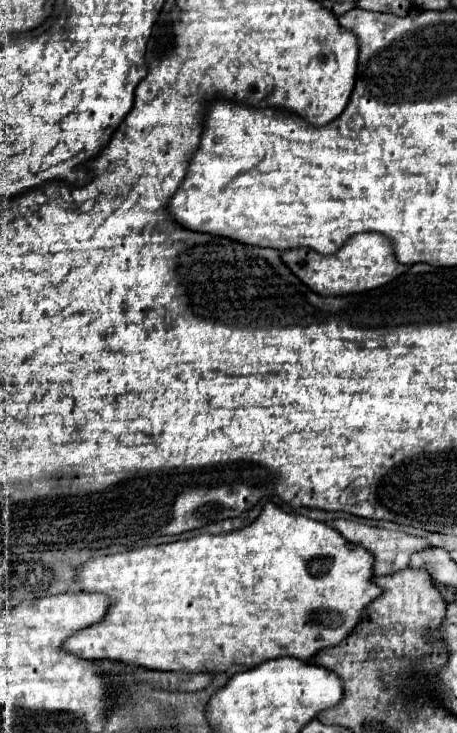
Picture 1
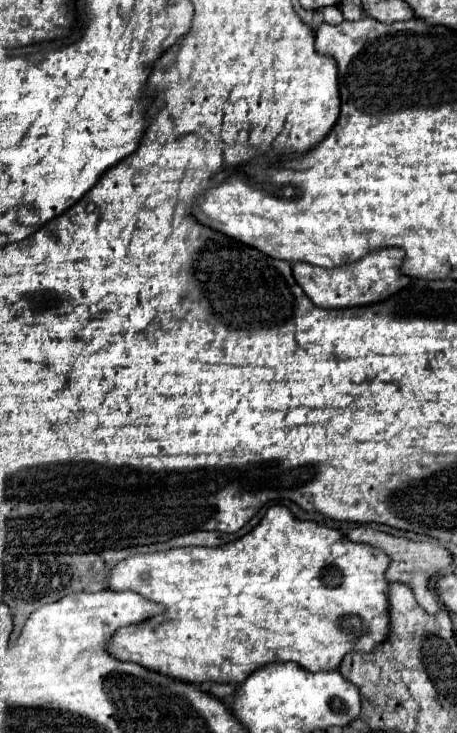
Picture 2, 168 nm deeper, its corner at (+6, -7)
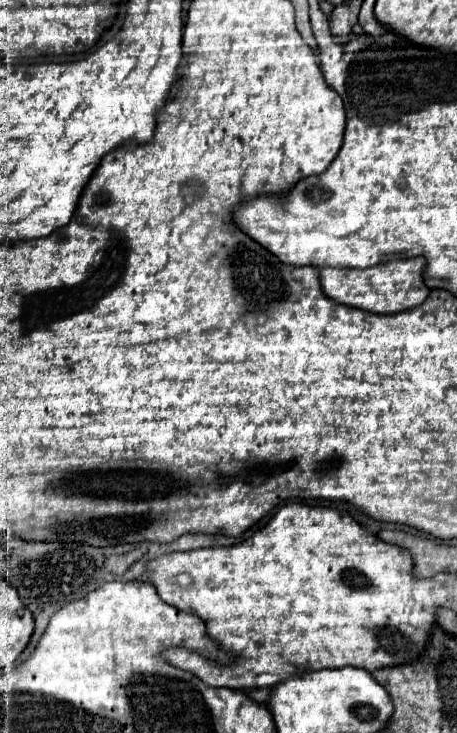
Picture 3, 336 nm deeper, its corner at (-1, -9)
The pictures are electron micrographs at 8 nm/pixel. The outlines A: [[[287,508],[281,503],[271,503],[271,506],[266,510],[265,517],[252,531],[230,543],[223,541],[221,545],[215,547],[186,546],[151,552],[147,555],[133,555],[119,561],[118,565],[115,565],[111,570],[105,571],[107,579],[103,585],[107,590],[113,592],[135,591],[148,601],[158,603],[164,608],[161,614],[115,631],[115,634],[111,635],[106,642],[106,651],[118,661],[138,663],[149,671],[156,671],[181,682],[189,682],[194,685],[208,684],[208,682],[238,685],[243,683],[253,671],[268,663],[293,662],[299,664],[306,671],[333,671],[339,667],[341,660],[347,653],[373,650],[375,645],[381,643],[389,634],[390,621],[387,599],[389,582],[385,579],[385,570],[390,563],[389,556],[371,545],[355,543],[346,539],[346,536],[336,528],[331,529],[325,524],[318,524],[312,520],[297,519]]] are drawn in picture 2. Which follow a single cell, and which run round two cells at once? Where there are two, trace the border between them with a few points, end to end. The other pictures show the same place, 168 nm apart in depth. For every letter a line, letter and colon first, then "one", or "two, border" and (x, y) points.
A: one

